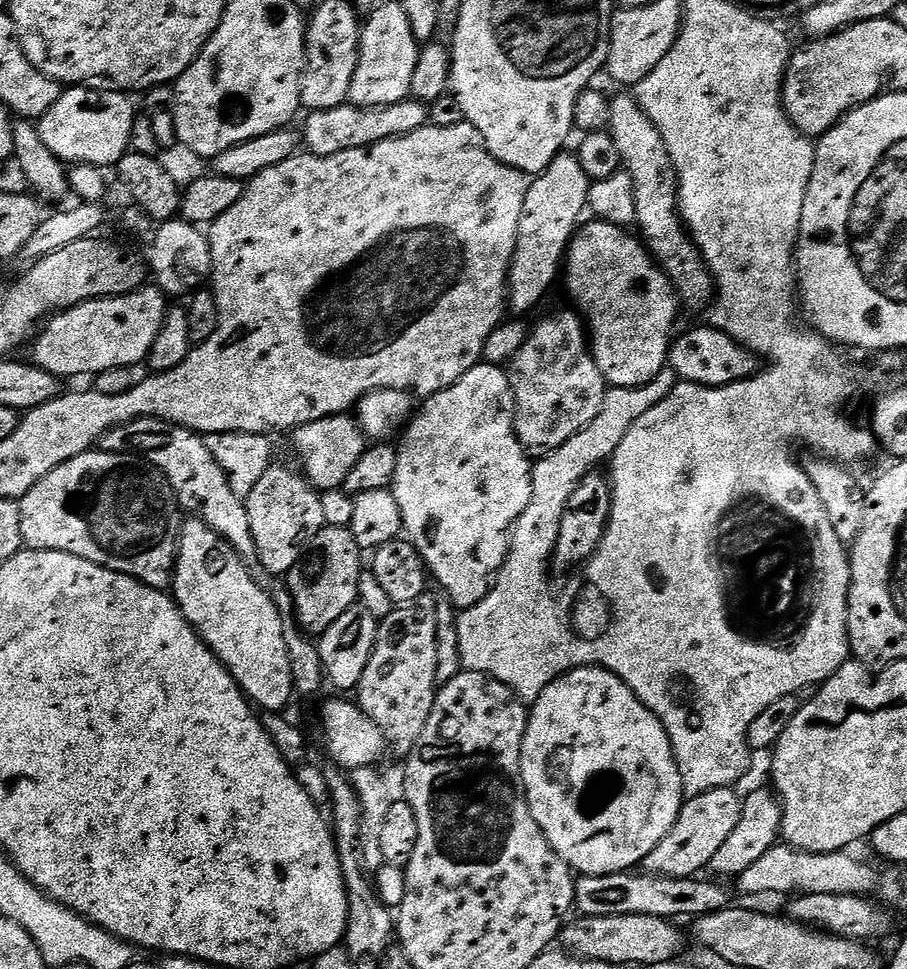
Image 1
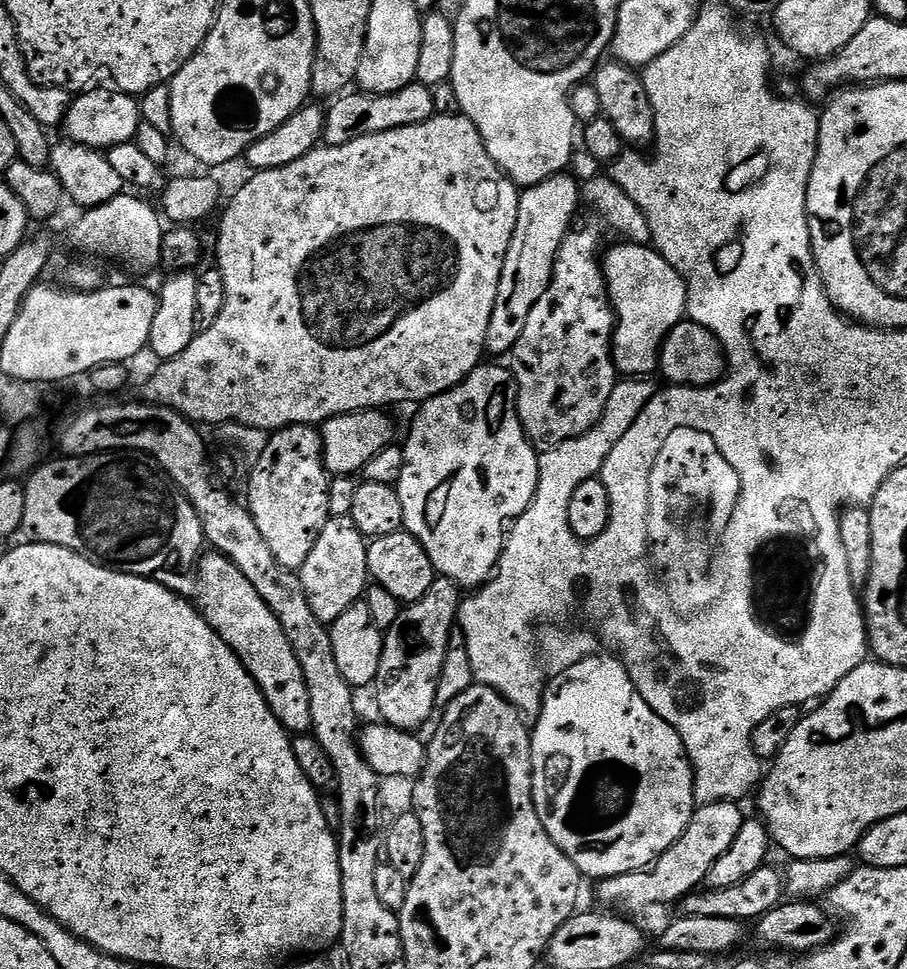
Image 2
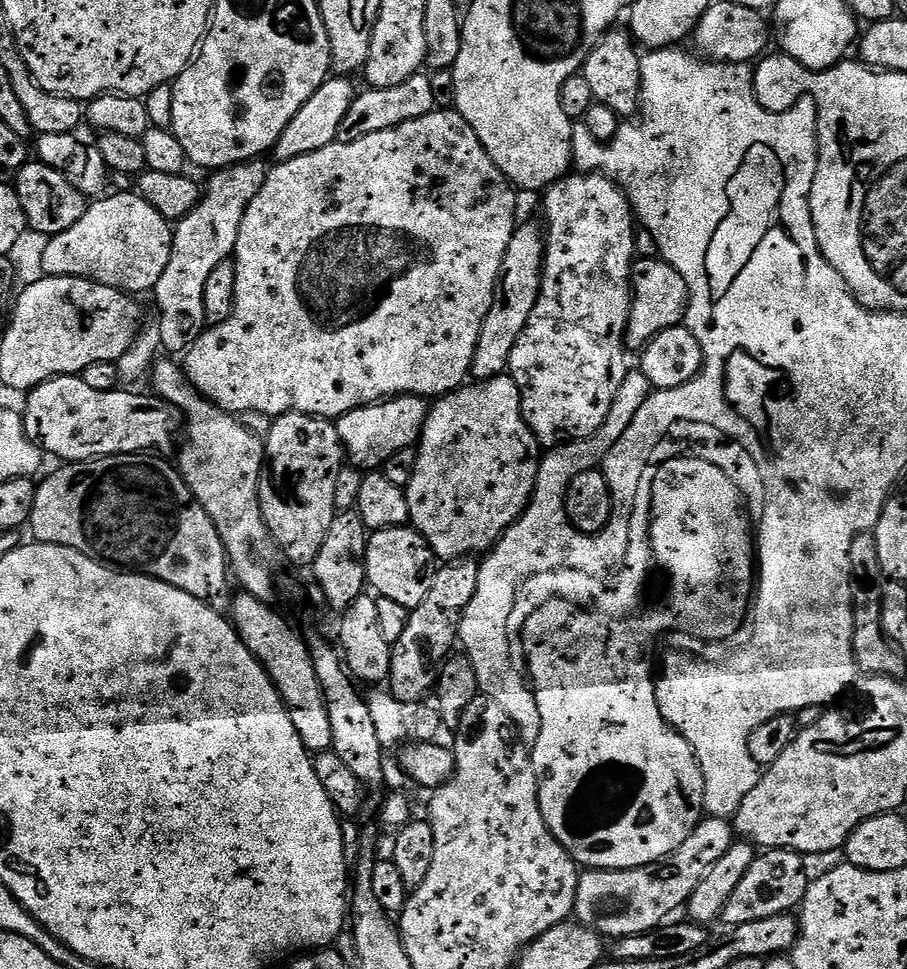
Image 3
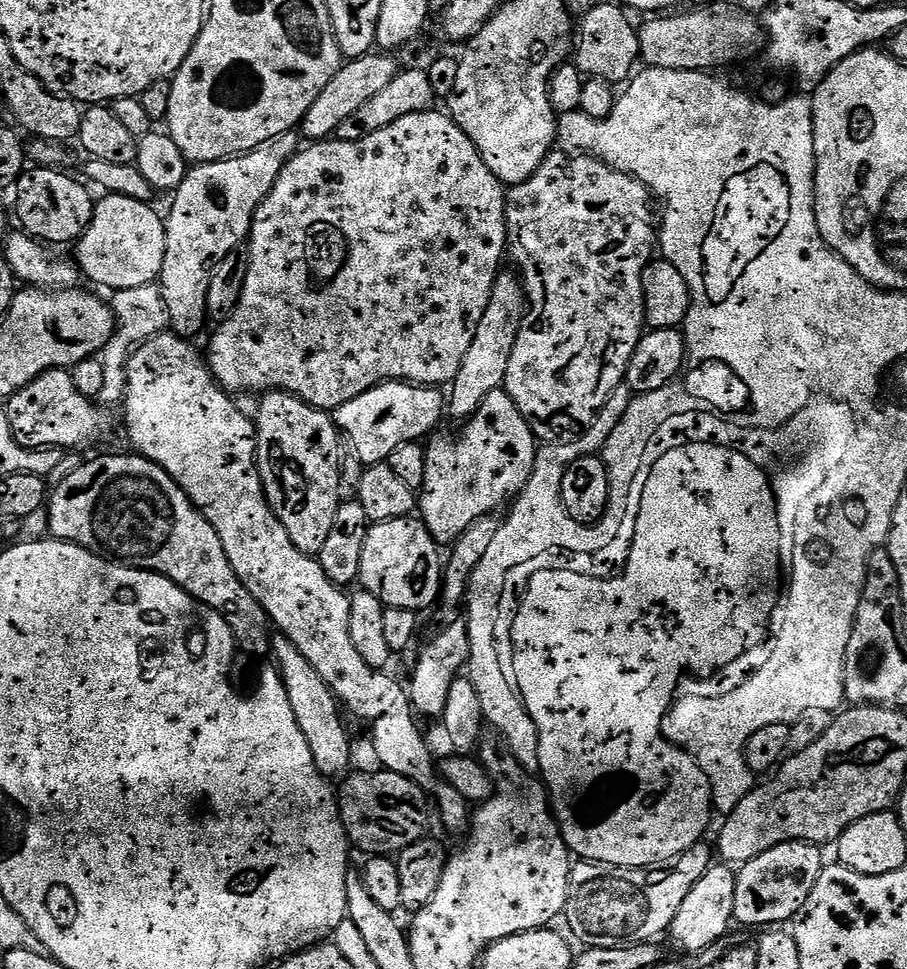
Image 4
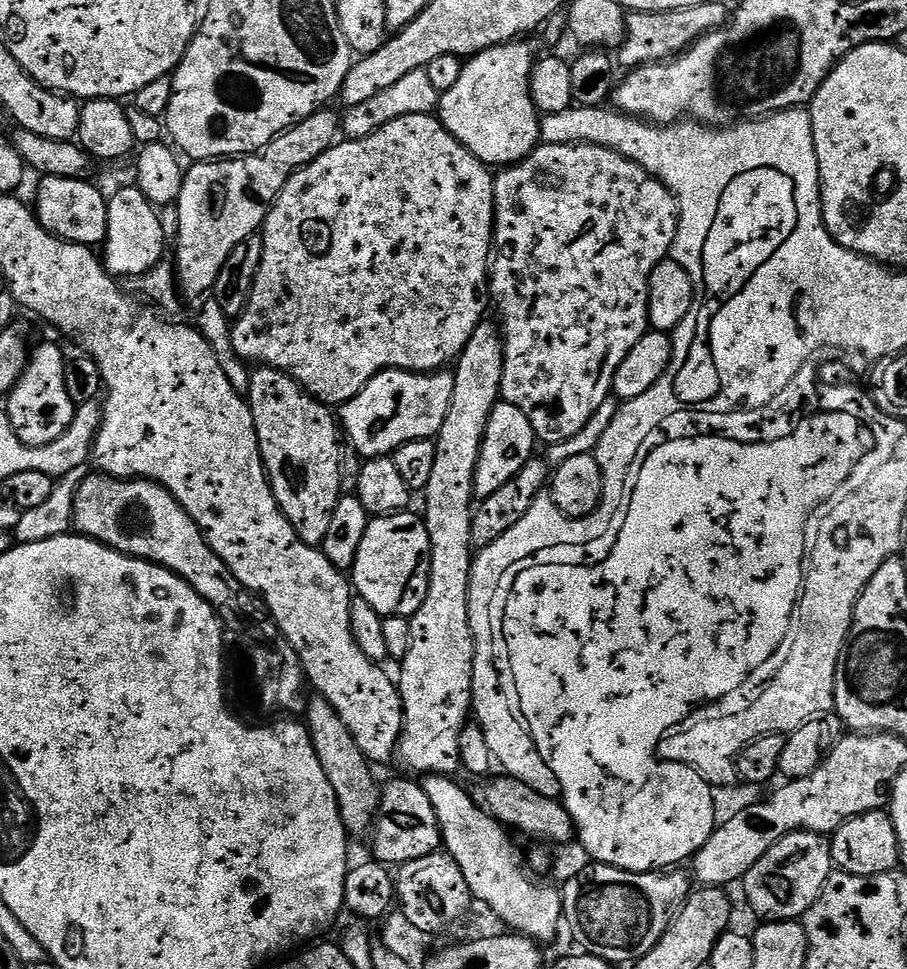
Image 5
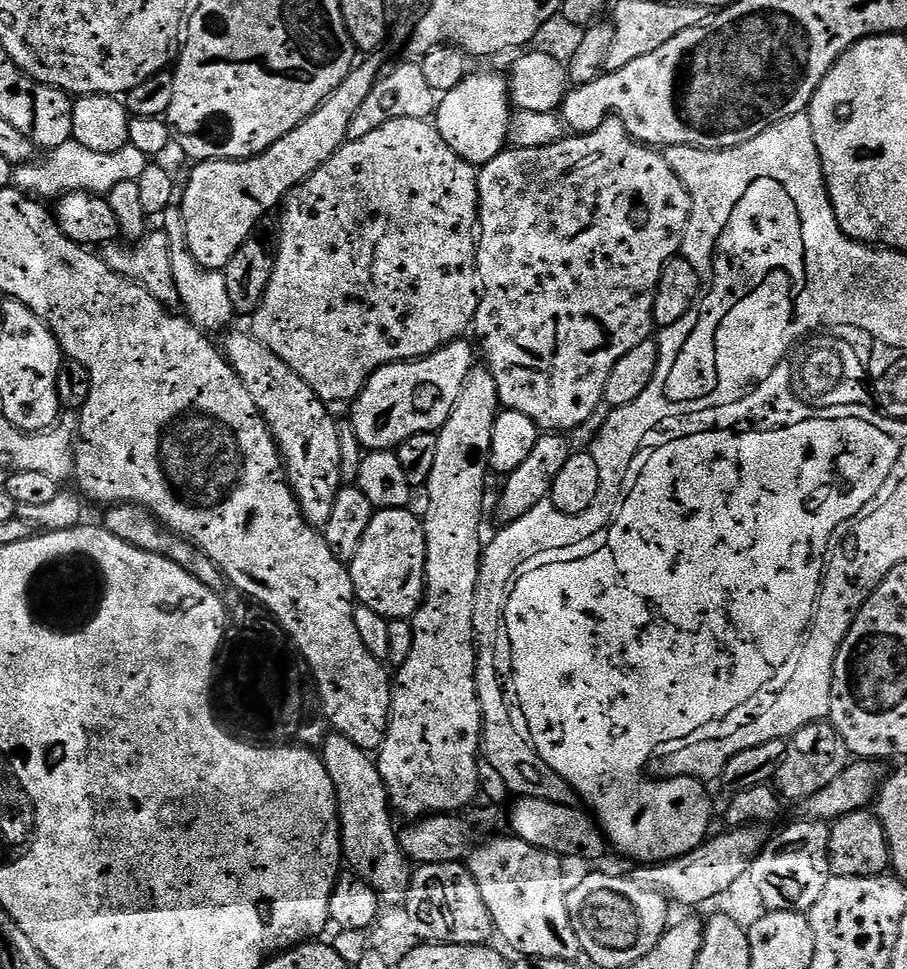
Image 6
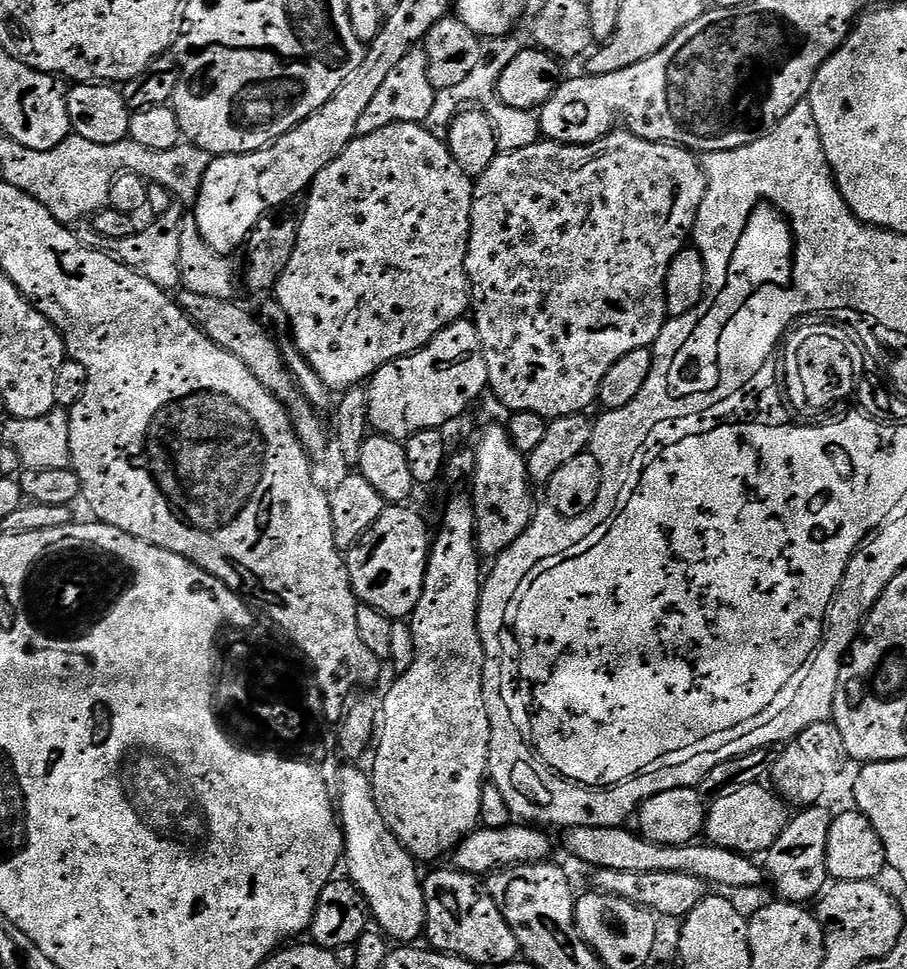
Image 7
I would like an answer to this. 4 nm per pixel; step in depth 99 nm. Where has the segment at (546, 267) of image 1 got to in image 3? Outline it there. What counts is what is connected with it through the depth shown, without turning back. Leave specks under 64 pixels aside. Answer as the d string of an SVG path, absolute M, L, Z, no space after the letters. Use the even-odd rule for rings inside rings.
M521 223L510 238L506 258L502 258L502 270L500 280L496 283L494 302L486 314L486 322L482 322L482 334L474 350L470 373L473 381L489 380L508 372L510 354L522 330L526 330L526 322L530 322L530 314L538 302L544 277L544 246L544 234L537 225L535 228L532 224Z

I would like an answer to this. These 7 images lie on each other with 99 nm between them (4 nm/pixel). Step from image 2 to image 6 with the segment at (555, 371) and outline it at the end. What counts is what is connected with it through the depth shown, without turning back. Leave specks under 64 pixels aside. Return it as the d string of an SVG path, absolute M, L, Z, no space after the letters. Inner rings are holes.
M611 115L598 126L598 130L572 134L557 144L541 148L509 147L478 172L480 218L476 242L476 275L482 285L480 305L476 311L474 333L484 347L486 366L494 374L498 386L498 398L509 412L526 414L544 432L568 434L582 426L604 400L606 378L610 370L618 366L622 354L630 354L634 346L649 339L654 332L652 311L656 287L666 262L683 249L684 236L688 232L688 215L692 212L692 195L670 166L667 155L655 147L642 144L629 134L619 116Z

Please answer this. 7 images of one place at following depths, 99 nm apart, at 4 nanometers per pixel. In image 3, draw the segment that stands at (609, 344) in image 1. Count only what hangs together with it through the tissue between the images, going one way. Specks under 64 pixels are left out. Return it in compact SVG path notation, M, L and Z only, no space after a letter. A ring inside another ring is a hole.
M663 258L637 259L632 269L632 309L628 319L627 347L644 349L658 333L677 327L687 315L688 287L682 274L678 274L678 270Z

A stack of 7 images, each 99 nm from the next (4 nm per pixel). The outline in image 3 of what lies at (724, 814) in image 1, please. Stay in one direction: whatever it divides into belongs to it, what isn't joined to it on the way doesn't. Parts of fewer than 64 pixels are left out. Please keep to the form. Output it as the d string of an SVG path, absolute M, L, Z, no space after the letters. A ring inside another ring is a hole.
M708 816L701 819L700 825L674 850L669 856L663 856L656 864L647 864L641 868L594 868L581 871L578 882L578 894L576 895L575 919L585 928L599 932L601 937L619 938L633 936L643 932L652 932L669 919L671 912L676 912L687 905L689 898L698 890L698 882L706 878L706 874L730 850L734 843L734 824L731 819L719 816Z

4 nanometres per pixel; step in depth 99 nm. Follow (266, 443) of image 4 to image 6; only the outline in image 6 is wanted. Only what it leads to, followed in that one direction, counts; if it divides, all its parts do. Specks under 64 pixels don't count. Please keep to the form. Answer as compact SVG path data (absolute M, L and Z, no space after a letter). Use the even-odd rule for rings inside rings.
M229 331L222 343L222 352L228 361L228 365L232 367L238 374L238 378L242 378L242 382L246 386L246 390L250 390L250 398L254 398L254 402L258 406L260 413L264 415L264 420L268 423L268 428L272 431L272 436L276 439L276 445L280 447L280 454L284 458L284 471L288 474L288 485L292 487L292 493L296 495L296 501L300 504L302 514L308 520L313 528L323 529L326 522L330 522L330 510L334 510L334 498L340 492L342 481L340 479L340 429L337 421L332 421L329 405L325 401L318 398L318 394L314 394L314 390L310 390L310 386L306 386L306 382L302 382L302 378L298 378L298 374L294 374L294 370L290 370L290 366L286 366L286 362L282 362L282 358L278 358L278 354L274 354L274 350L270 350L270 346L266 346L251 331L244 332Z

